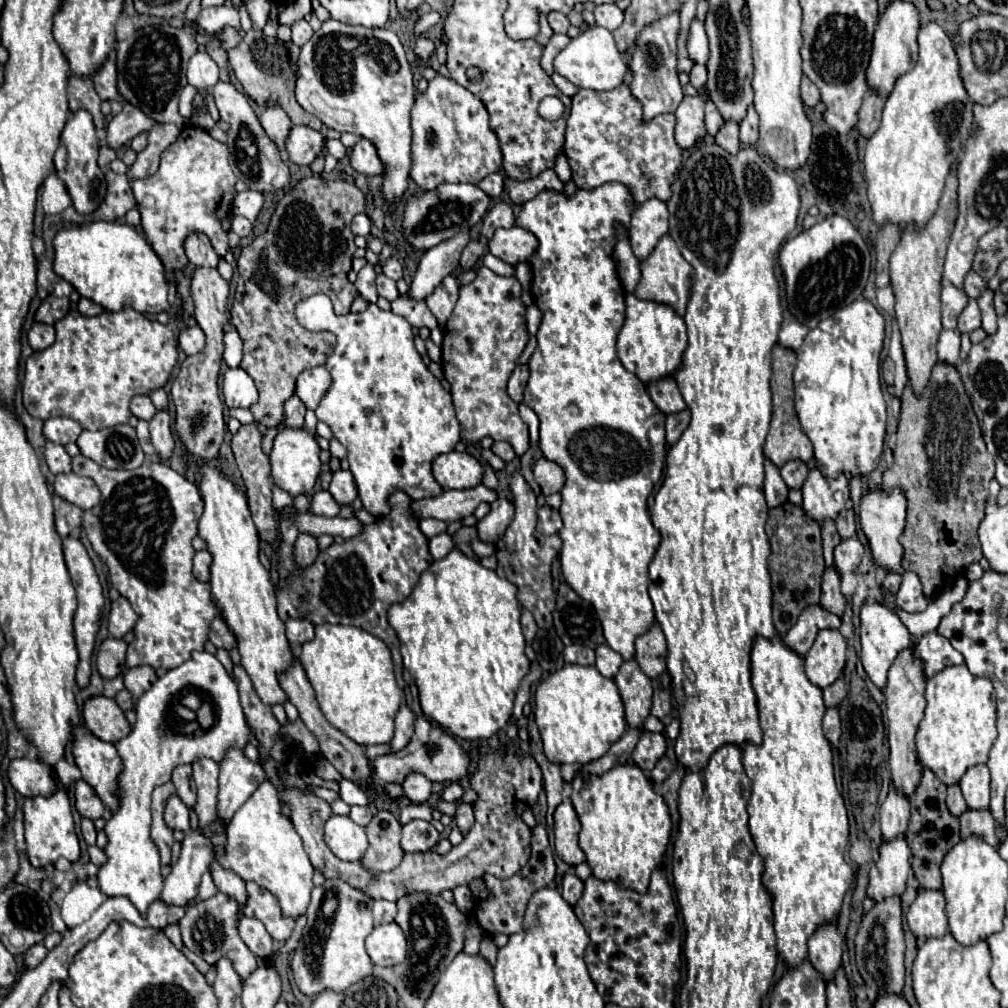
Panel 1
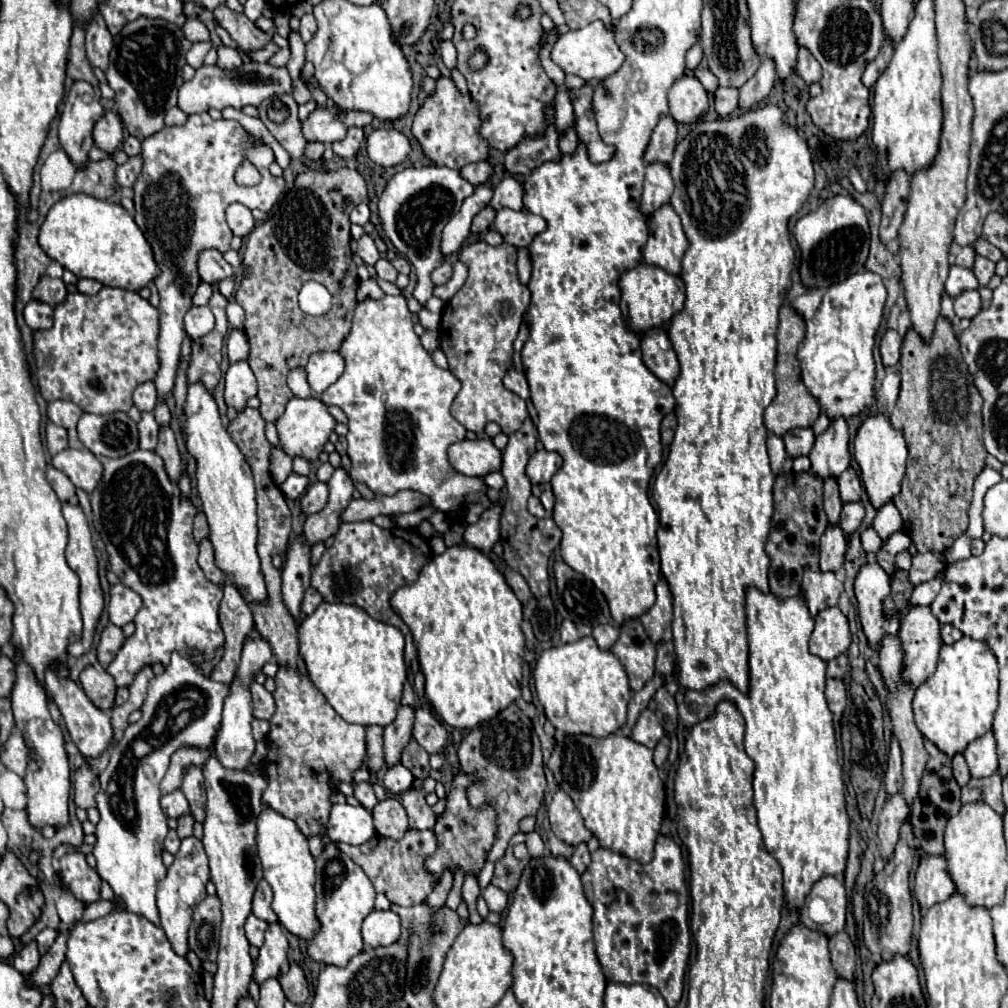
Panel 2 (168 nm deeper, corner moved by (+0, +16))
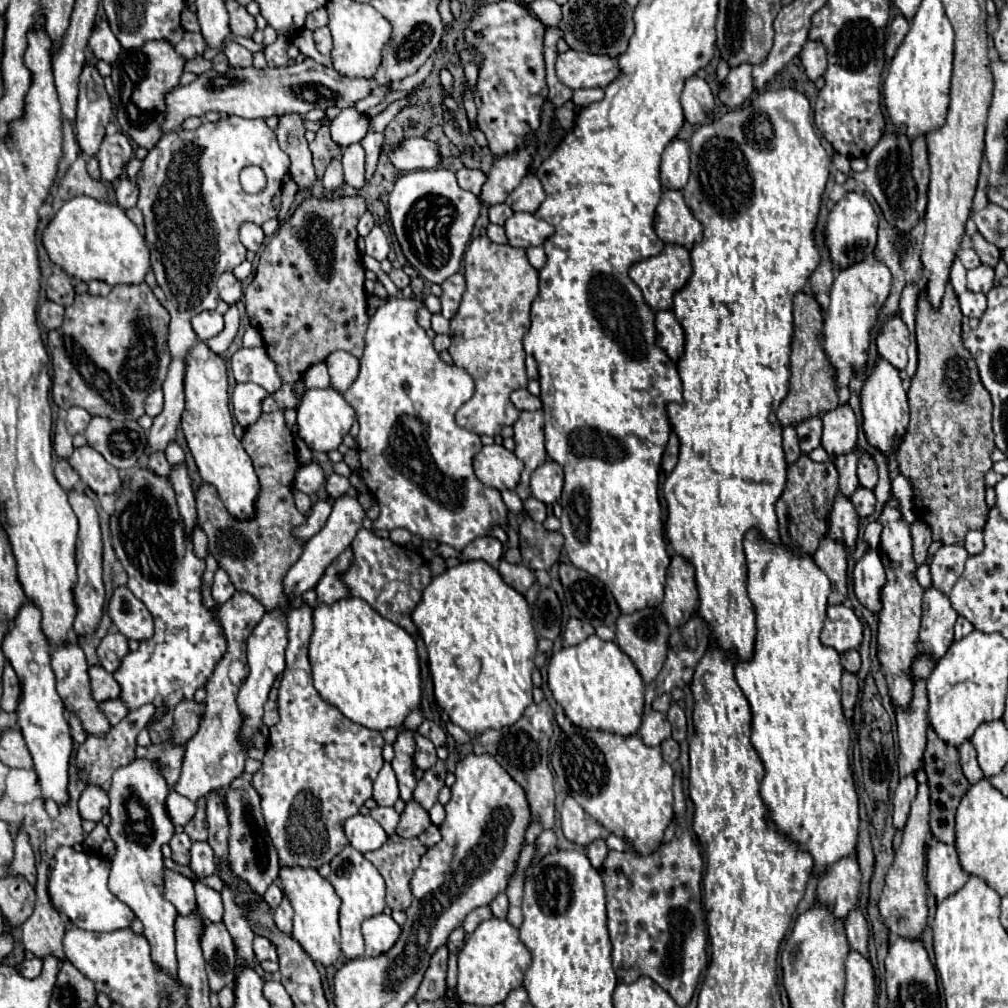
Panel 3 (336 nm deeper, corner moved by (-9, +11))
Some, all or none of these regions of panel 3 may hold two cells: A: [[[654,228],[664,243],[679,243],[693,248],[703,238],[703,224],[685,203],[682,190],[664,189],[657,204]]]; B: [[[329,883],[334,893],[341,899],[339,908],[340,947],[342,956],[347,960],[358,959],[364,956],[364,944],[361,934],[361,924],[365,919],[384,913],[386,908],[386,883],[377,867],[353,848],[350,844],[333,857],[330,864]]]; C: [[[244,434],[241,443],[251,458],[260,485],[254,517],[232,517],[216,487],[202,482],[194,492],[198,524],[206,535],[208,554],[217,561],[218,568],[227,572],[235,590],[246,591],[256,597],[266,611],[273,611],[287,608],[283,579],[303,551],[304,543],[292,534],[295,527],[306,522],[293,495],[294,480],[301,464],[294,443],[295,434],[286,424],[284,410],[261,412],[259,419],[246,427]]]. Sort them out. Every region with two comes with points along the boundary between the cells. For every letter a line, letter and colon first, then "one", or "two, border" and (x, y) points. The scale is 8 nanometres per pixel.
A: one
B: one
C: one

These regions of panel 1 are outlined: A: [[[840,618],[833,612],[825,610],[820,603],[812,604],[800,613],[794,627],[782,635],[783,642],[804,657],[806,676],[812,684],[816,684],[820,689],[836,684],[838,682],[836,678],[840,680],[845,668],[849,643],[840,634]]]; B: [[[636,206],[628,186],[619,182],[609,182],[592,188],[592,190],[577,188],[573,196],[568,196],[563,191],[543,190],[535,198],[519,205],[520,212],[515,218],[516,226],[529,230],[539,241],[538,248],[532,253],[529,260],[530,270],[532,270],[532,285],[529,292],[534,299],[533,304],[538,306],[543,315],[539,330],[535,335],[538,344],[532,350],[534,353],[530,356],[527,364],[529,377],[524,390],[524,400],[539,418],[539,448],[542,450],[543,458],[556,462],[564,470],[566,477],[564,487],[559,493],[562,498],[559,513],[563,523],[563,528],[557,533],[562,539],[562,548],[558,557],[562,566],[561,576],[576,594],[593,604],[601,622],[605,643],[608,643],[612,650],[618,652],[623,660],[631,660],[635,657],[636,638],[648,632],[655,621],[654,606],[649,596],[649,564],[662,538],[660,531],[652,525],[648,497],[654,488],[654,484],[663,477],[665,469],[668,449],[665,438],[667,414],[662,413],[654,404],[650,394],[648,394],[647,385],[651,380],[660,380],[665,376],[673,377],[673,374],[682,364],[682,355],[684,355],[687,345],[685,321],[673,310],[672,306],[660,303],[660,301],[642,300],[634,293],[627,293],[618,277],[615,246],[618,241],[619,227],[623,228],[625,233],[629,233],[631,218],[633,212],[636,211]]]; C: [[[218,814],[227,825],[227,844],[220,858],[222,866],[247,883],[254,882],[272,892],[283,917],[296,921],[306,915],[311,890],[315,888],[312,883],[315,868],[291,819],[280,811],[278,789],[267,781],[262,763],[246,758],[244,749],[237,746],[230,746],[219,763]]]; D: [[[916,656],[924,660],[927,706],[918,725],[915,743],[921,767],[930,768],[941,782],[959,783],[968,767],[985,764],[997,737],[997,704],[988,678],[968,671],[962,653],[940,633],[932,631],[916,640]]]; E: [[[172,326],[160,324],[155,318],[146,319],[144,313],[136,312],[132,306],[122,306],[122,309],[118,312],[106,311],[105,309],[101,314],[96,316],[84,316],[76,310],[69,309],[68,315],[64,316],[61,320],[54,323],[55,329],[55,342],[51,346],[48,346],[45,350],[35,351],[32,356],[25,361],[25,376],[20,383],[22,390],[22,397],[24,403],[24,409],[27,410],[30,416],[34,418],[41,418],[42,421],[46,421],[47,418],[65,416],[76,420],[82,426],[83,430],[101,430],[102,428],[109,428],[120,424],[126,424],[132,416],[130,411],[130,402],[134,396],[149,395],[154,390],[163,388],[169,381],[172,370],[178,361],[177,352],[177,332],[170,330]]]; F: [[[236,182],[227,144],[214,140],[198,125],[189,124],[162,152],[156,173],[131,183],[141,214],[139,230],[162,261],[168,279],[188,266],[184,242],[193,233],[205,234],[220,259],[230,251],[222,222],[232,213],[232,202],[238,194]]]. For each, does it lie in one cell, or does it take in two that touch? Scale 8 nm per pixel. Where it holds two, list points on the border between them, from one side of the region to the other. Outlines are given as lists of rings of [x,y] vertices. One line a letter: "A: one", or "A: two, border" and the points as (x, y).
A: two, border (838, 629), (823, 628), (815, 636), (804, 657)
B: two, border (627, 293), (624, 296), (624, 321), (616, 336), (617, 358), (646, 385)
C: two, border (266, 781), (249, 796), (226, 824)
D: two, border (964, 663), (946, 667), (927, 679)
E: one
F: one

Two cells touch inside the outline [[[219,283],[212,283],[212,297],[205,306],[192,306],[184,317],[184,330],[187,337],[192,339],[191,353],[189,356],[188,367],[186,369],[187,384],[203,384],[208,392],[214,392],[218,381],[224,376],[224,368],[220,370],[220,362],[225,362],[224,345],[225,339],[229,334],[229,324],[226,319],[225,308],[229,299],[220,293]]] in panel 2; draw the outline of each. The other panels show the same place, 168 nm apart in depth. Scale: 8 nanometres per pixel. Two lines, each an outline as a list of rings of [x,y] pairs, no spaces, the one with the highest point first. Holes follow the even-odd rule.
[[[212,283],[212,297],[207,306],[215,316],[214,329],[199,340],[192,341],[188,367],[186,369],[187,384],[203,384],[208,392],[214,392],[218,381],[224,376],[224,368],[220,370],[220,362],[225,362],[224,345],[229,334],[229,324],[225,308],[229,299],[220,293],[219,283]]]
[[[193,305],[186,312],[183,322],[187,337],[195,341],[202,338],[202,336],[206,336],[206,334],[214,329],[215,316],[207,305]]]

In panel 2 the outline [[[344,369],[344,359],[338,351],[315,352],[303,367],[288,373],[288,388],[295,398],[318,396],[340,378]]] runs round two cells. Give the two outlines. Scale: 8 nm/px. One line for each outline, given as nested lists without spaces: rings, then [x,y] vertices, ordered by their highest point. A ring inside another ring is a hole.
[[[323,351],[309,356],[303,368],[310,389],[318,396],[340,378],[345,363],[338,351]]]
[[[303,367],[291,370],[287,376],[287,384],[290,391],[293,392],[295,398],[311,398],[314,395],[306,381],[306,375]]]

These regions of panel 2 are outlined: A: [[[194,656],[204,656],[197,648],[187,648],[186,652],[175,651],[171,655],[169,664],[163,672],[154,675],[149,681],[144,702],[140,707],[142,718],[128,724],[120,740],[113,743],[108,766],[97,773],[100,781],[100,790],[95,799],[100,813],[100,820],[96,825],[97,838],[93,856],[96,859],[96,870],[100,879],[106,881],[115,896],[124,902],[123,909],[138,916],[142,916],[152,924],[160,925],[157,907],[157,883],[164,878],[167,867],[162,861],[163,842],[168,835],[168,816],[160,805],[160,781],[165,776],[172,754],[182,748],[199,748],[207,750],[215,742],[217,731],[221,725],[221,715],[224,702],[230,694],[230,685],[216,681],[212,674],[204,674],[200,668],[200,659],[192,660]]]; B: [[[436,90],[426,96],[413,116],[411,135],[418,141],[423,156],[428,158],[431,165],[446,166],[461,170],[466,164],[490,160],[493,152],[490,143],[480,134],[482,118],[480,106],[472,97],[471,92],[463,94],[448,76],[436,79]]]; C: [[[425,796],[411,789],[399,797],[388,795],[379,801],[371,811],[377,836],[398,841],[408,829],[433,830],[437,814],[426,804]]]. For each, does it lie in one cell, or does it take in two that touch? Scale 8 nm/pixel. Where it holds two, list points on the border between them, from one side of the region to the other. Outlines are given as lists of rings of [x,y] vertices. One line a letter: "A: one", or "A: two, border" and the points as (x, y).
A: one
B: one
C: two, border (399, 796), (405, 812), (409, 828)

